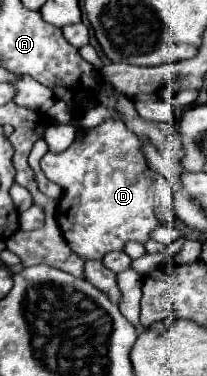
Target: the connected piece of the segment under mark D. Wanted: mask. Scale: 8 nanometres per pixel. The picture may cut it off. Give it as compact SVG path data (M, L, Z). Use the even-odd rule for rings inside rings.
M107 120L91 128L61 154L47 152L41 168L51 182L63 188L63 196L57 202L57 224L69 248L81 258L103 260L107 252L123 250L127 240L143 244L159 224L153 216L149 180L139 178L147 168L147 158L141 152L139 138L121 120Z

